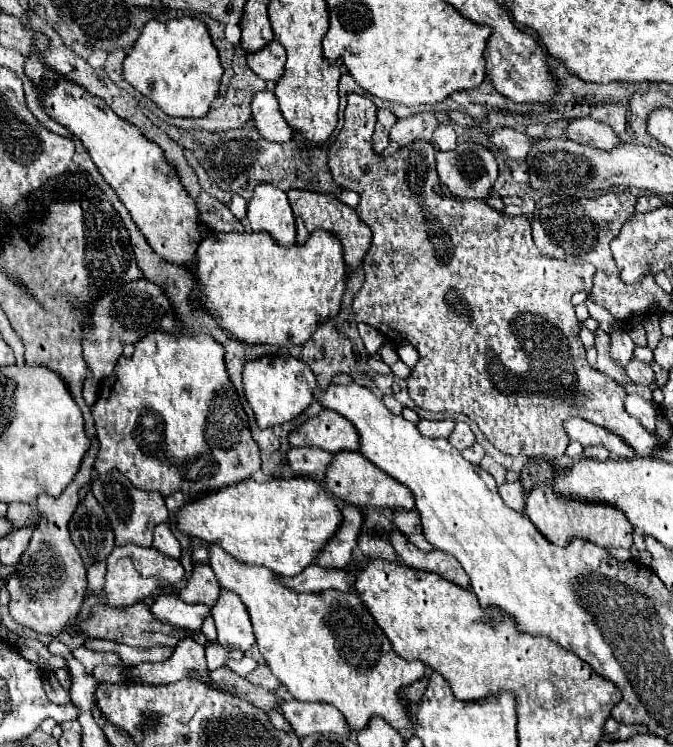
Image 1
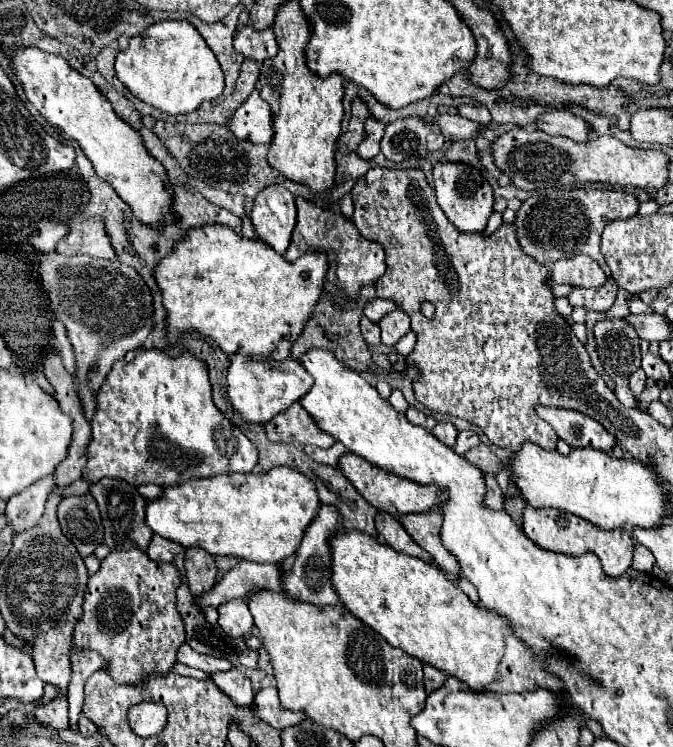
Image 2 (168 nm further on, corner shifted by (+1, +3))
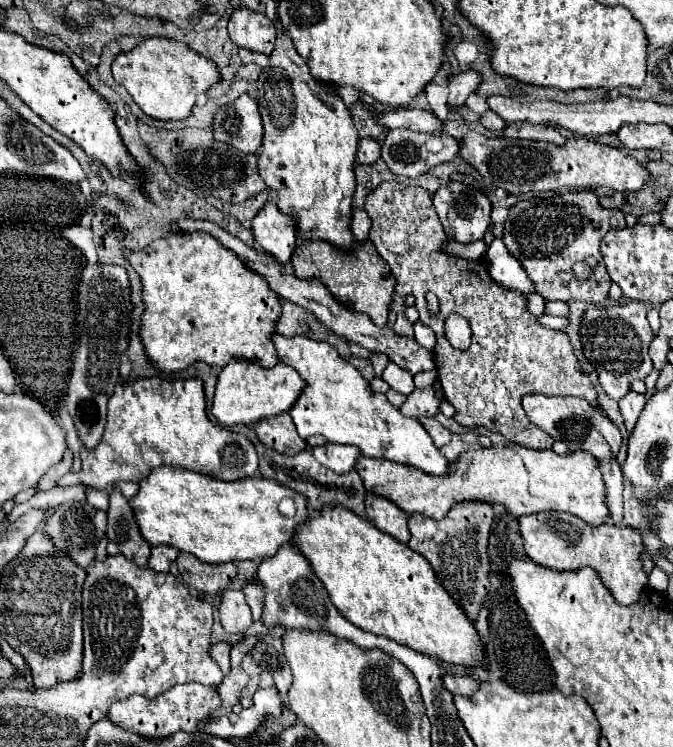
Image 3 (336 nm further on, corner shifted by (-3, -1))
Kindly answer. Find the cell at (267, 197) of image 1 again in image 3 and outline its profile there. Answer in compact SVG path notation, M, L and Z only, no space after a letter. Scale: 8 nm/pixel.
M268 202L254 216L252 234L260 250L274 256L282 266L290 264L296 248L296 222L292 222L292 216L280 212L274 202Z

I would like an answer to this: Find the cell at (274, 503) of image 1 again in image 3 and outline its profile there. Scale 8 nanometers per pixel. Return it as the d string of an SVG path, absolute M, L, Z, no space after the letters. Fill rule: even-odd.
M160 466L156 470L152 470L146 478L142 478L138 482L138 492L130 500L130 504L132 504L132 512L134 512L136 524L140 528L140 534L150 546L168 544L180 552L194 554L208 564L270 558L270 556L274 556L274 552L280 546L284 546L292 540L296 526L300 522L308 520L306 498L274 480L266 480L262 476L250 476L250 478L238 480L238 482L224 482L224 480L208 478L204 474L196 474L196 472L184 470L184 468L168 468L168 466ZM284 498L294 500L294 504L296 504L294 516L284 516L278 510L278 504Z

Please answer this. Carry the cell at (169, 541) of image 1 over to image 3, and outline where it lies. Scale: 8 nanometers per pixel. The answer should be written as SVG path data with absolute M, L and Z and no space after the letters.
M154 546L148 568L152 568L154 572L168 572L168 568L176 560L176 556L178 556L178 550L172 546Z

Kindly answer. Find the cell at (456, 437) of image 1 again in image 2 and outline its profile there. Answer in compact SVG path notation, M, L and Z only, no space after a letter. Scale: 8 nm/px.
M442 422L442 424L438 424L438 426L432 430L432 434L434 434L440 442L444 442L446 446L454 446L456 436L458 436L458 430L456 430L456 426L454 426L452 422Z

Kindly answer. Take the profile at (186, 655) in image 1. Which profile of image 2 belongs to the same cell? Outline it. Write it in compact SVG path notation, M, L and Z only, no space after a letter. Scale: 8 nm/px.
M232 668L228 672L216 672L216 674L210 674L210 678L226 696L230 696L234 704L240 704L240 706L252 704L254 700L252 682L240 670Z

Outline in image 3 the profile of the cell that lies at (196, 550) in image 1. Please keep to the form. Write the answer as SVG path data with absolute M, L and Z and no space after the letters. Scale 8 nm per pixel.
M224 590L222 598L220 598L220 622L222 628L228 634L238 634L238 632L246 632L252 624L252 616L250 616L250 608L246 604L244 592L240 590Z

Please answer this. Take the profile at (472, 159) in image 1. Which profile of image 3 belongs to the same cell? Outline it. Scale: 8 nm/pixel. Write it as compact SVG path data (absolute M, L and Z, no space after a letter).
M450 182L448 186L438 188L438 192L432 196L432 202L434 202L436 214L440 216L444 232L452 240L456 240L460 244L470 244L470 242L484 238L484 234L490 226L492 206L490 206L490 200L482 192L478 192L466 184L460 184L460 182Z

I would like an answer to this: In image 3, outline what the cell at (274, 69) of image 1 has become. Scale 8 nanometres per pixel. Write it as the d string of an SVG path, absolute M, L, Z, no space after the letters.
M236 8L228 20L228 34L240 48L248 48L266 56L270 56L274 50L276 28L266 14L248 8Z

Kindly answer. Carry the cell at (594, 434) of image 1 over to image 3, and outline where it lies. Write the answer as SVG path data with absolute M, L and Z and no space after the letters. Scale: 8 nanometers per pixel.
M526 394L522 398L522 408L528 416L528 420L542 428L544 432L548 432L552 438L562 440L572 452L574 450L582 450L592 454L598 464L600 464L600 472L604 474L604 482L606 482L606 500L608 500L608 512L610 518L620 524L622 522L622 470L616 462L616 454L618 448L622 444L622 434L618 430L618 426L598 408L590 406L586 400L582 398L560 398L560 396L546 396L546 394Z

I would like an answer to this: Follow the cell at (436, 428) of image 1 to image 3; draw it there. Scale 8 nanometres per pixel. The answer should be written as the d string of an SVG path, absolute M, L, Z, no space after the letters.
M428 386L422 390L414 388L414 392L410 392L406 396L406 402L400 406L400 412L410 418L420 418L420 416L436 416L438 408L440 408L440 400L436 398L434 388Z

